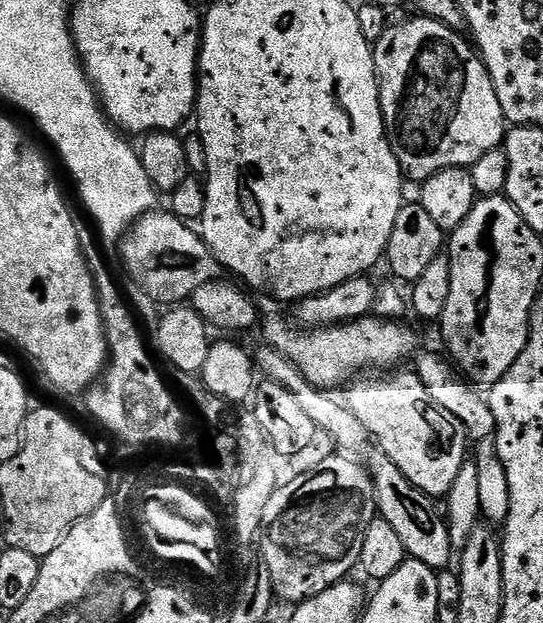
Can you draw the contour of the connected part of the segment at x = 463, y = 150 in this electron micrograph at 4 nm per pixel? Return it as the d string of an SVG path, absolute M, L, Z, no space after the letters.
M425 17L417 18L410 19L407 23L398 23L395 27L394 24L387 26L384 37L380 37L380 41L373 44L373 48L374 64L378 74L378 96L382 106L382 116L386 122L386 136L390 139L390 148L392 153L396 153L398 163L402 167L403 172L411 180L424 181L428 177L432 177L440 169L448 169L449 167L465 167L469 169L473 163L480 161L480 157L484 157L484 153L499 150L506 138L508 124L504 113L500 109L500 97L496 97L496 89L492 85L490 74L486 71L484 64L482 64L477 50L465 38L462 40L463 36L459 32L444 26L443 23L438 23L434 19Z

